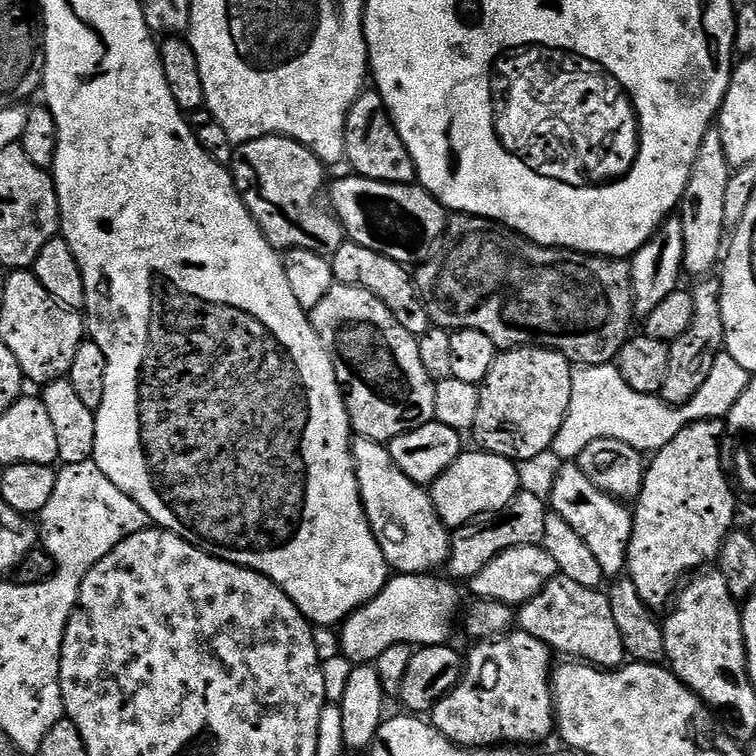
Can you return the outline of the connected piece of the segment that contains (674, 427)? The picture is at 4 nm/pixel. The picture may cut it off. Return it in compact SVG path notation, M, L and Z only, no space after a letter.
M727 350L716 356L710 370L710 378L698 390L698 394L688 404L673 406L665 404L659 395L647 396L630 390L615 363L598 366L576 366L572 369L572 389L570 390L570 410L558 430L550 449L560 462L575 461L595 440L617 440L634 446L642 454L655 454L665 448L687 424L698 420L720 420L742 398L750 379L750 374L730 358Z

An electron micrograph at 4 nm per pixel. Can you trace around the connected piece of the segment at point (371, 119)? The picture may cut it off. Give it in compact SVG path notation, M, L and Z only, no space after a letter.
M365 90L350 106L344 131L344 160L357 176L383 184L416 184L418 177L414 158L398 134L386 102L375 90Z

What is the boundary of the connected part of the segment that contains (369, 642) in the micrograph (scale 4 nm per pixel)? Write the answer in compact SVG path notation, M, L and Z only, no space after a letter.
M440 574L425 575L393 575L388 585L372 599L368 604L362 604L354 615L344 621L340 632L339 651L353 666L358 664L372 664L390 650L390 646L399 644L411 644L421 648L447 645L452 636L452 627L456 624L456 615L460 612L460 592L457 585L451 579L443 580Z

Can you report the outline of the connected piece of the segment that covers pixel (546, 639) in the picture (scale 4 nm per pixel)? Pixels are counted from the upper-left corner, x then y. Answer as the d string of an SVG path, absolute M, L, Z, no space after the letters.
M559 574L538 595L530 598L530 602L519 605L518 628L519 631L530 634L543 644L547 644L553 653L560 655L561 652L564 658L590 664L593 668L611 670L621 667L626 660L622 634L618 634L618 626L614 622L614 613L610 610L607 591L578 586L578 582L570 582L570 578Z

